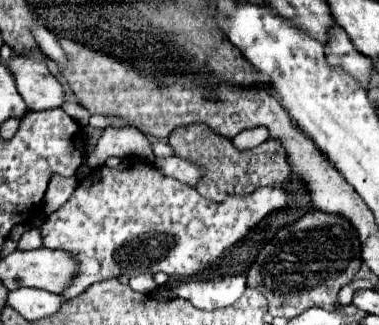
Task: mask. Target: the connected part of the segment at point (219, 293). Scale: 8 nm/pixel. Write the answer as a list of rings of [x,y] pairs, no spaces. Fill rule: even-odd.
[[[223,275],[213,279],[189,279],[179,281],[171,277],[163,289],[175,293],[177,297],[189,299],[199,309],[221,309],[245,293],[245,275]]]

